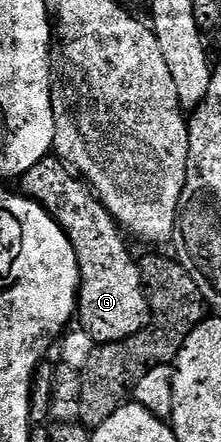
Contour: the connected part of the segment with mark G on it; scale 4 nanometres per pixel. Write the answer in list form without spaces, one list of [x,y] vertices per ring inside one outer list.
[[[48,157],[33,165],[33,169],[22,176],[22,183],[22,190],[30,198],[54,213],[79,255],[81,282],[77,319],[83,322],[87,330],[84,332],[104,344],[128,339],[150,327],[153,322],[151,300],[143,282],[140,260],[131,256],[120,224],[92,194],[91,184],[58,157]]]

